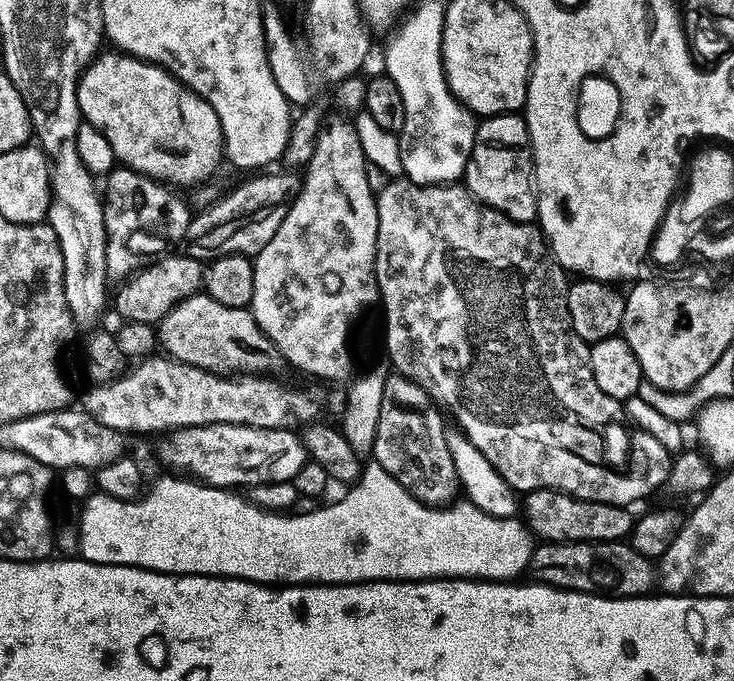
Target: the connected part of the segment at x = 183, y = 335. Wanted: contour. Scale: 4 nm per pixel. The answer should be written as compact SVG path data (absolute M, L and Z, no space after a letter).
M197 294L176 304L160 319L158 340L167 355L220 376L268 376L286 368L284 356L258 326L248 308L222 306L213 296Z

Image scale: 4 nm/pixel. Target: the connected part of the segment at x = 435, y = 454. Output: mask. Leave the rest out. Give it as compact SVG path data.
M392 374L384 381L384 397L378 418L378 430L374 438L371 459L397 480L415 500L429 506L448 506L461 491L454 460L447 449L446 424L441 409L434 406L422 386L408 377Z

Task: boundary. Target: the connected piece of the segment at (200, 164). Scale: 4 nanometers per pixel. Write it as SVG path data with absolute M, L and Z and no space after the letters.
M101 51L80 76L78 91L81 117L102 130L102 134L106 134L106 142L114 146L117 161L125 168L132 168L151 180L158 180L169 186L199 186L211 181L220 160L222 164L226 156L222 126L214 106L210 106L210 102L202 99L198 93L191 92L183 82L159 64L149 64L147 60L111 51Z

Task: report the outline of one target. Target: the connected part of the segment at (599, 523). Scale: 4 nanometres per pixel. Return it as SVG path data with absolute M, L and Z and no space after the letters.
M540 488L527 493L522 500L523 523L533 537L544 542L569 544L583 540L623 541L632 531L634 516L627 507L618 504L603 504L593 500L579 500L551 488Z

